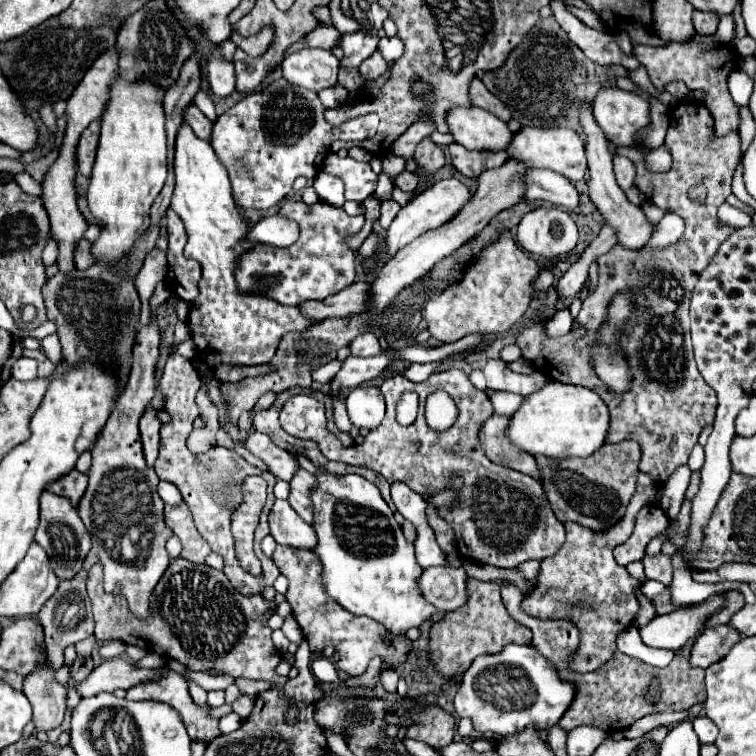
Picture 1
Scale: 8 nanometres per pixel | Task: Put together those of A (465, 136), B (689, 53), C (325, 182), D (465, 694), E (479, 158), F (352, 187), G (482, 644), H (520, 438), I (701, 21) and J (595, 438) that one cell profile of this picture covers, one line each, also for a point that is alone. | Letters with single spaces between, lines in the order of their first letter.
A
B
C
D
E
F
G
H J
I

